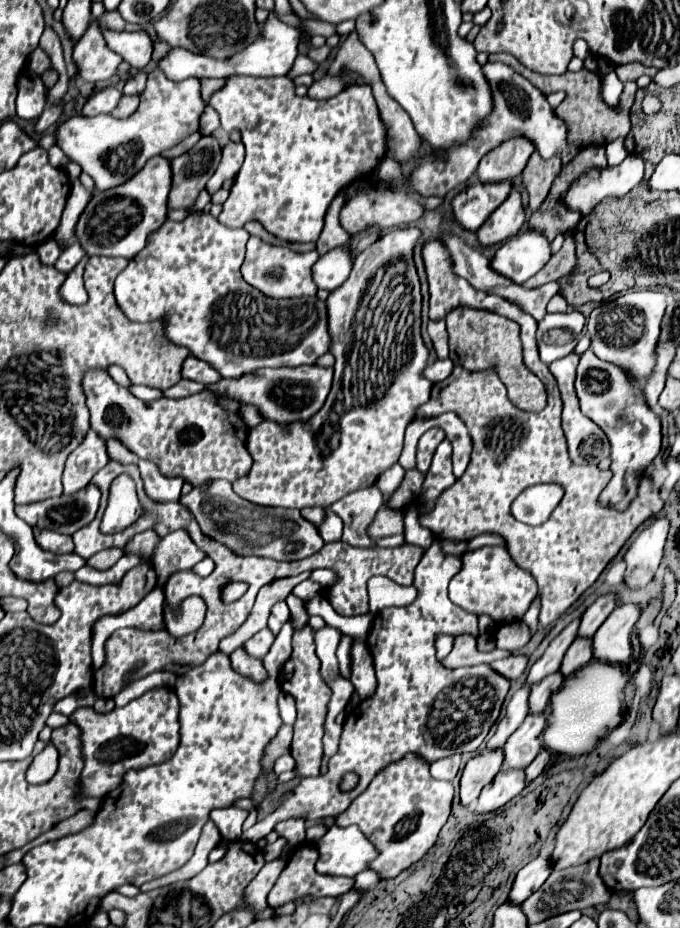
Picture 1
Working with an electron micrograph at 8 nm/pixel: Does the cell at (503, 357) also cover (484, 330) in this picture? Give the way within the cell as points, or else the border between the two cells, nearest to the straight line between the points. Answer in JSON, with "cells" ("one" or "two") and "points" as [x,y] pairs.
{"cells":"one","points":[[491,341]]}

